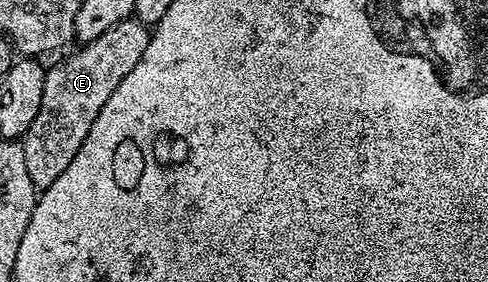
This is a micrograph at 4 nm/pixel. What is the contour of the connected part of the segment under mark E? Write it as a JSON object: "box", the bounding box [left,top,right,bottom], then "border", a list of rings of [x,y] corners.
{"box":[23,21,150,191],"border":[[[120,21],[111,31],[103,31],[99,39],[82,44],[81,50],[71,54],[66,61],[48,66],[39,115],[35,115],[35,123],[31,123],[23,138],[27,175],[31,175],[31,183],[39,191],[51,187],[51,183],[67,171],[71,159],[79,155],[79,147],[83,147],[83,139],[87,139],[87,131],[91,131],[99,111],[103,111],[103,103],[111,99],[115,87],[119,87],[119,83],[131,75],[135,63],[143,59],[150,36],[150,26],[142,21]]]}

